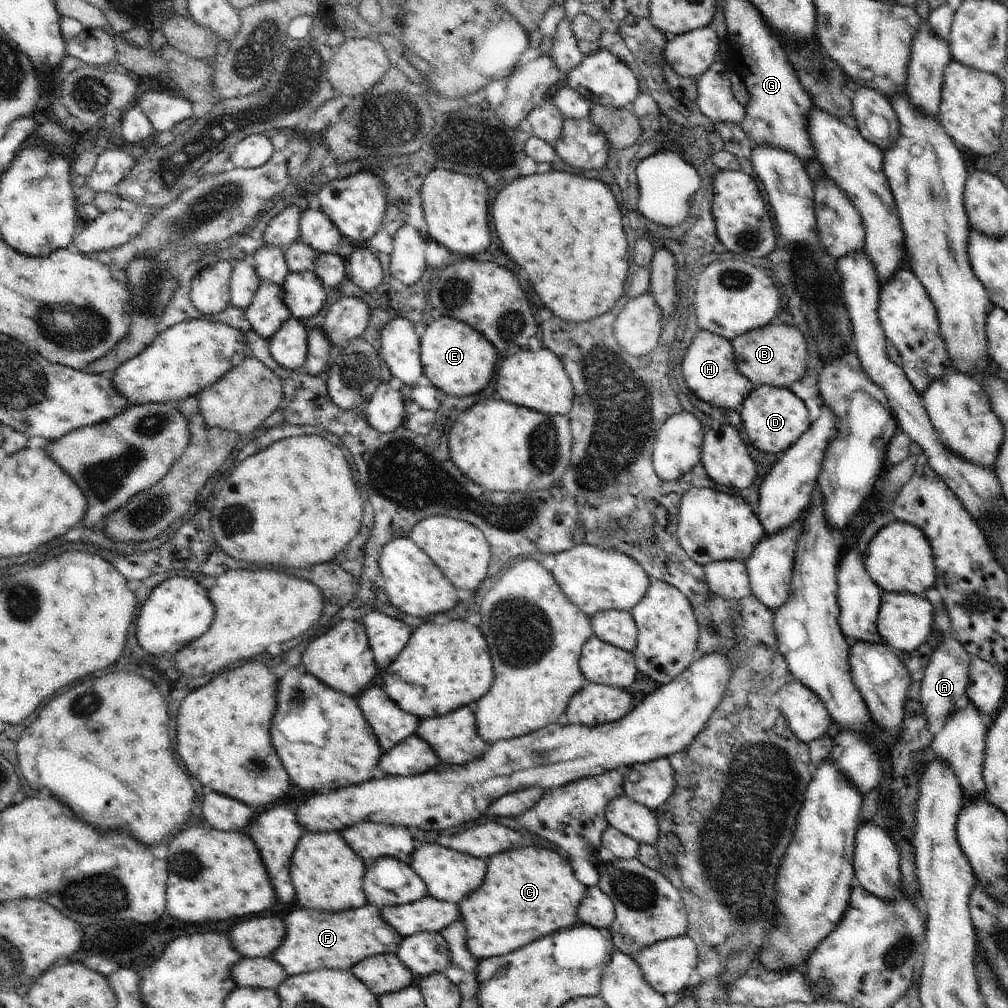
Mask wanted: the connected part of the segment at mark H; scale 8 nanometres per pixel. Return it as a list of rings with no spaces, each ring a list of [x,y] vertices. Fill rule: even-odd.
[[[699,329],[693,336],[691,345],[687,349],[682,364],[684,380],[688,389],[699,399],[718,408],[737,408],[746,401],[746,398],[756,389],[737,367],[731,341],[706,329]]]

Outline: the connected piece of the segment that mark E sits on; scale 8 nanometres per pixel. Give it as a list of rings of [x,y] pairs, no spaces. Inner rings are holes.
[[[442,315],[428,324],[420,338],[420,354],[423,374],[447,397],[464,398],[479,394],[488,386],[501,363],[494,346],[476,328]]]

